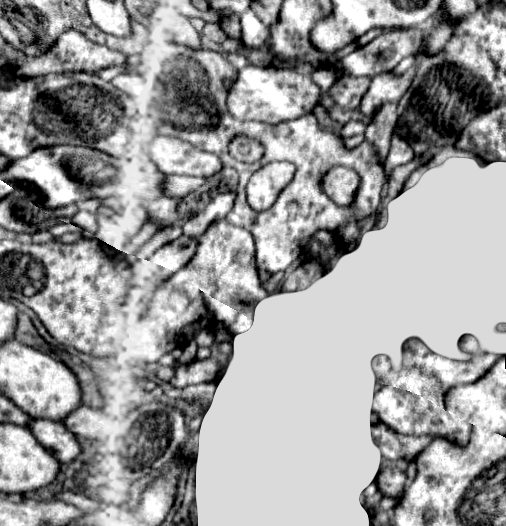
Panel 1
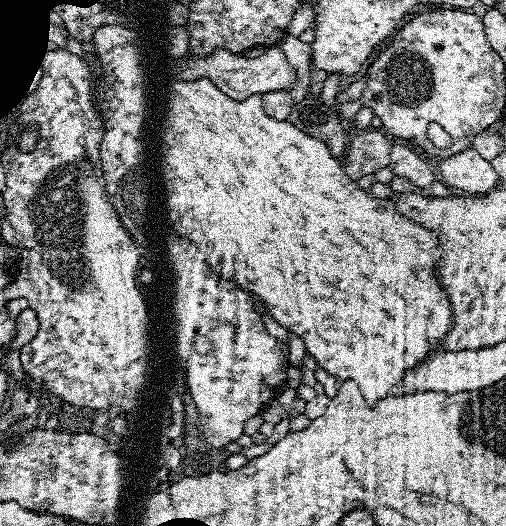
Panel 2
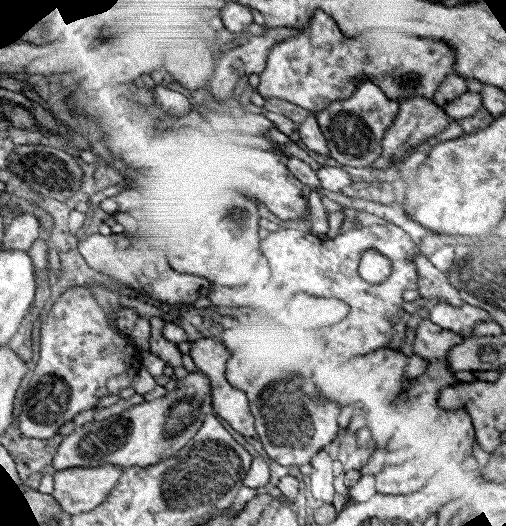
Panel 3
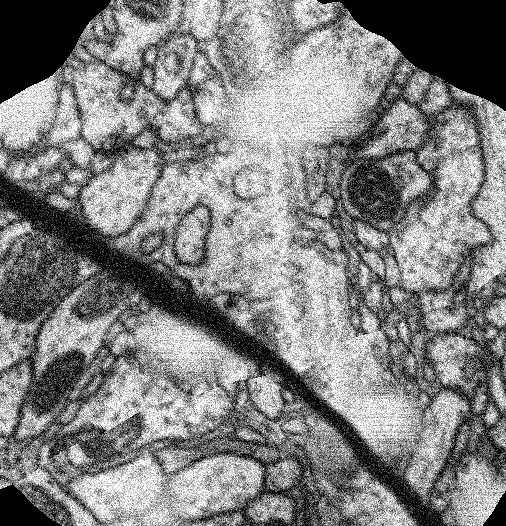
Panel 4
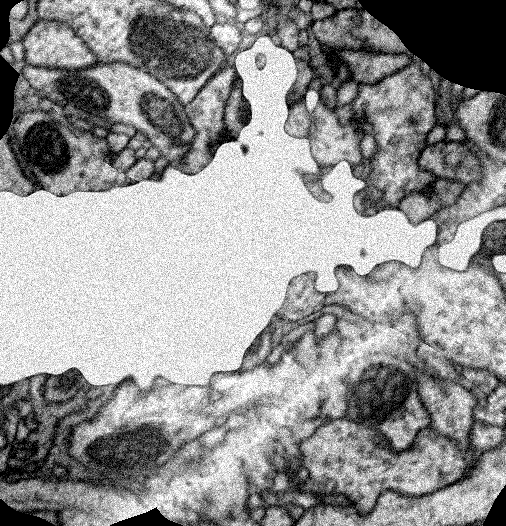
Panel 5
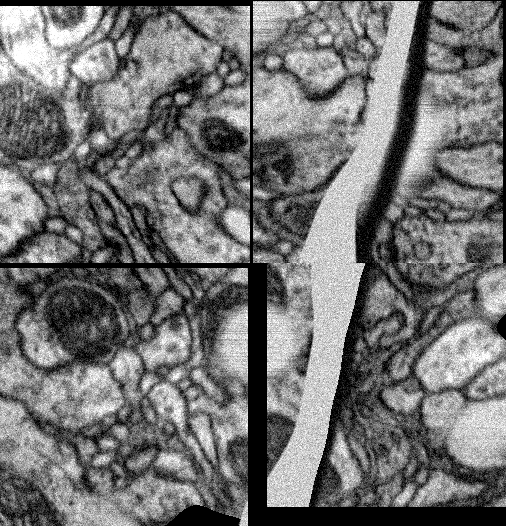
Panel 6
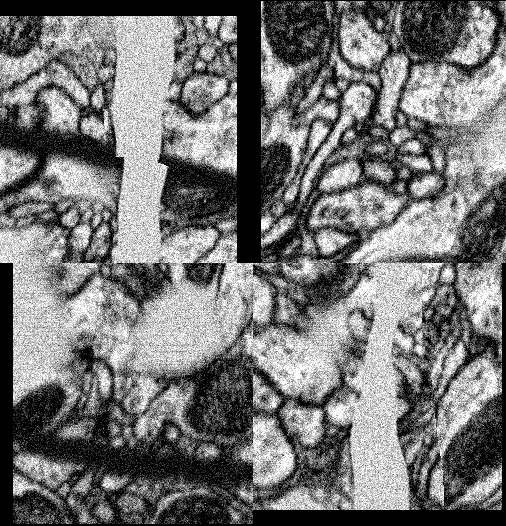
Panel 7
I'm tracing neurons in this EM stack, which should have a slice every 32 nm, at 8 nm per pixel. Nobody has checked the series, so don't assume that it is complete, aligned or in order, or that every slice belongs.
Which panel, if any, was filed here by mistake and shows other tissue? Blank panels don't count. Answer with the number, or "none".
2

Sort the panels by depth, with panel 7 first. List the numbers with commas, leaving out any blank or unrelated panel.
7, 6, 5, 4, 3, 1

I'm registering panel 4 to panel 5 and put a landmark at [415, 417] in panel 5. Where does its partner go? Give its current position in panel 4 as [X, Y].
[404, 164]

